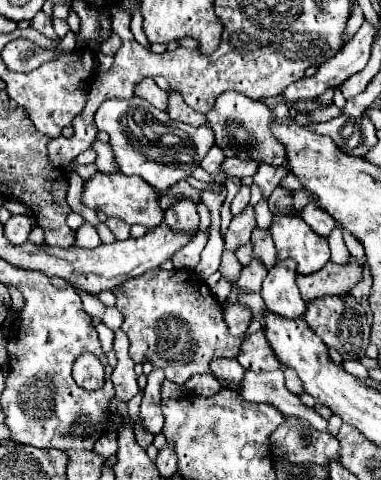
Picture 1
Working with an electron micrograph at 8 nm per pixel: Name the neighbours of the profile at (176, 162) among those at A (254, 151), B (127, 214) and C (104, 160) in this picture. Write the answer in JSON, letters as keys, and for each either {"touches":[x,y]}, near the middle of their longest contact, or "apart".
{"A":{"touches":[213,132]},"B":{"touches":[140,178]},"C":{"touches":[114,156]}}

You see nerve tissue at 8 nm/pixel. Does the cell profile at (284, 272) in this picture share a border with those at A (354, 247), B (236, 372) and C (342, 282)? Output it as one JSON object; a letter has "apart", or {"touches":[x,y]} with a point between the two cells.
{"A":"apart","B":"apart","C":{"touches":[299,289]}}

